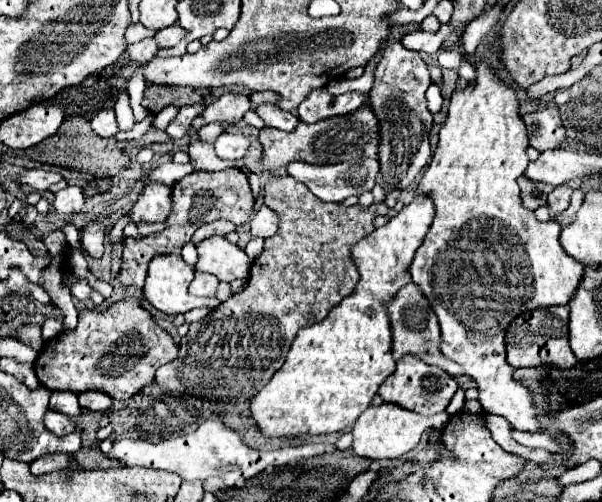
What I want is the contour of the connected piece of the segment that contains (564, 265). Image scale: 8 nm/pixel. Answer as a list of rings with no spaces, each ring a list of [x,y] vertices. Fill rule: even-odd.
[[[480,63],[476,67],[476,73],[478,73],[478,83],[476,85],[468,85],[466,89],[462,91],[454,91],[452,99],[450,99],[450,105],[448,105],[448,117],[446,117],[446,123],[444,127],[440,129],[440,141],[438,141],[438,147],[434,151],[434,157],[428,165],[428,169],[424,171],[422,179],[418,181],[418,187],[416,187],[416,195],[424,195],[424,197],[430,197],[432,203],[434,203],[434,221],[426,233],[426,239],[424,243],[418,247],[416,255],[414,255],[414,261],[410,265],[410,273],[412,273],[412,281],[422,289],[424,297],[428,299],[432,311],[436,313],[438,317],[438,323],[440,323],[440,331],[442,331],[442,343],[440,343],[440,351],[446,359],[452,359],[456,363],[460,363],[466,371],[466,375],[470,375],[476,385],[478,385],[478,401],[482,403],[484,411],[486,413],[494,413],[494,415],[502,415],[510,421],[512,427],[520,429],[520,431],[528,431],[528,433],[538,433],[538,417],[536,417],[536,405],[532,403],[532,397],[528,393],[528,389],[524,385],[520,385],[518,381],[512,379],[512,367],[508,365],[506,361],[506,347],[504,347],[504,335],[508,331],[508,325],[512,323],[512,319],[516,319],[516,315],[522,315],[524,311],[534,311],[534,309],[540,309],[540,307],[554,307],[554,305],[568,305],[570,299],[572,299],[572,293],[576,293],[576,287],[580,283],[580,279],[584,277],[584,267],[582,263],[574,261],[572,257],[568,257],[560,245],[560,225],[556,221],[548,221],[548,223],[542,223],[534,217],[532,211],[528,211],[522,201],[520,201],[520,191],[518,191],[518,177],[526,171],[528,167],[528,157],[526,157],[526,147],[528,147],[528,139],[526,139],[526,127],[524,127],[524,121],[520,119],[518,115],[518,99],[516,99],[516,93],[502,81],[496,79],[496,73],[486,65],[486,63]],[[482,293],[500,293],[500,299],[486,299],[482,297]]]

